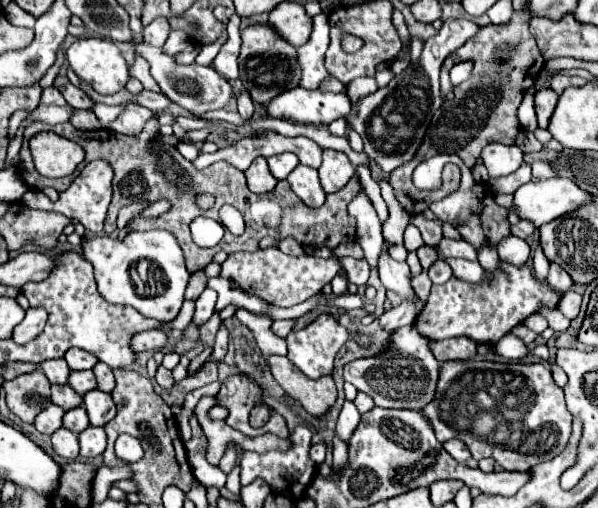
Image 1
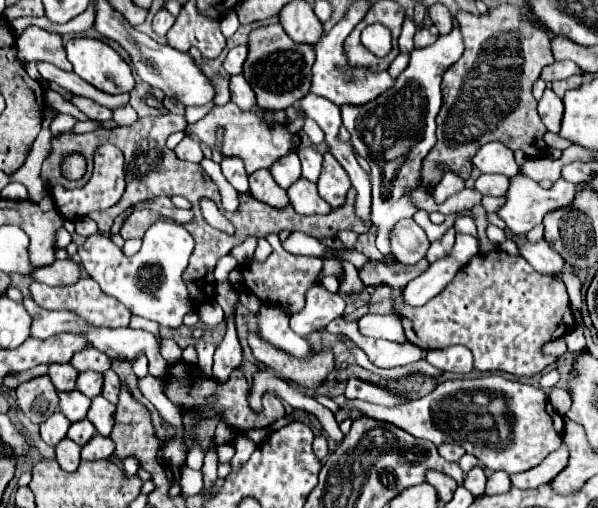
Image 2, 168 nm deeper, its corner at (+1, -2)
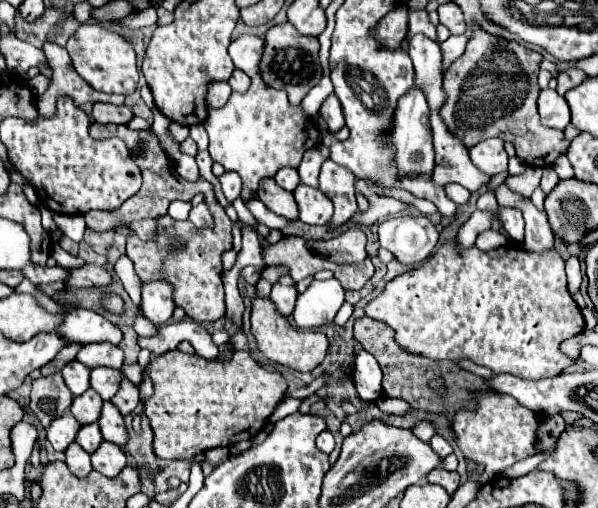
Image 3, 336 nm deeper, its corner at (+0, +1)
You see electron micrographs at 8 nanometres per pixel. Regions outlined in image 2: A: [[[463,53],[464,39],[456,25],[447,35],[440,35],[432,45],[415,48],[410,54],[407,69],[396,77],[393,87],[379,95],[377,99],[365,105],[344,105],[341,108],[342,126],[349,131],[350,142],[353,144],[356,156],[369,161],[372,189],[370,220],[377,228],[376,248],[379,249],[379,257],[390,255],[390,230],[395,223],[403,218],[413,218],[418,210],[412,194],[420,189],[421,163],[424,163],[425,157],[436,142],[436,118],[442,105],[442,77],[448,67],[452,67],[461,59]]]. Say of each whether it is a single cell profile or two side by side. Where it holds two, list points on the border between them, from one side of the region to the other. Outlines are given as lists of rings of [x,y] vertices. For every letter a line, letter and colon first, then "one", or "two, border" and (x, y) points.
A: one

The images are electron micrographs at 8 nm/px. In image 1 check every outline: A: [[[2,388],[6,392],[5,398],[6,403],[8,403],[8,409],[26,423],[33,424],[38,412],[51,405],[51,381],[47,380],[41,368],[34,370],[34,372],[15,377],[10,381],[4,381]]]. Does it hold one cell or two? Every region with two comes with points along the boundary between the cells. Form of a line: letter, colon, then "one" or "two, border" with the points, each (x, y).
A: one

